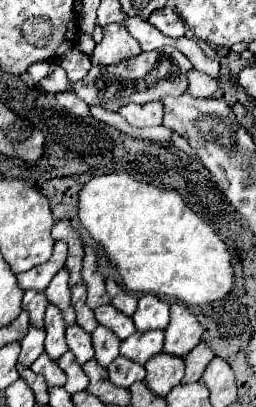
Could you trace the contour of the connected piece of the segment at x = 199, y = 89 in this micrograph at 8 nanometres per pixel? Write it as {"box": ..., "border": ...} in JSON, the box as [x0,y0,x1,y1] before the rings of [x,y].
{"box":[187,69,217,99],"border":[[[195,69],[189,73],[189,89],[187,89],[189,95],[205,99],[205,97],[211,97],[215,91],[217,91],[217,79],[203,75]]]}

